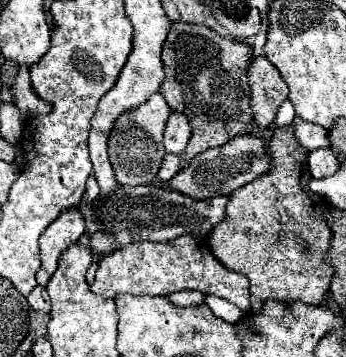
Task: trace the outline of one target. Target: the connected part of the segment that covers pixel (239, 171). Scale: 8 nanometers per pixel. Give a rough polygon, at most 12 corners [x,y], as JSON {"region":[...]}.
{"region":[[241,135],[195,155],[171,191],[231,195],[269,171],[265,141]]}

